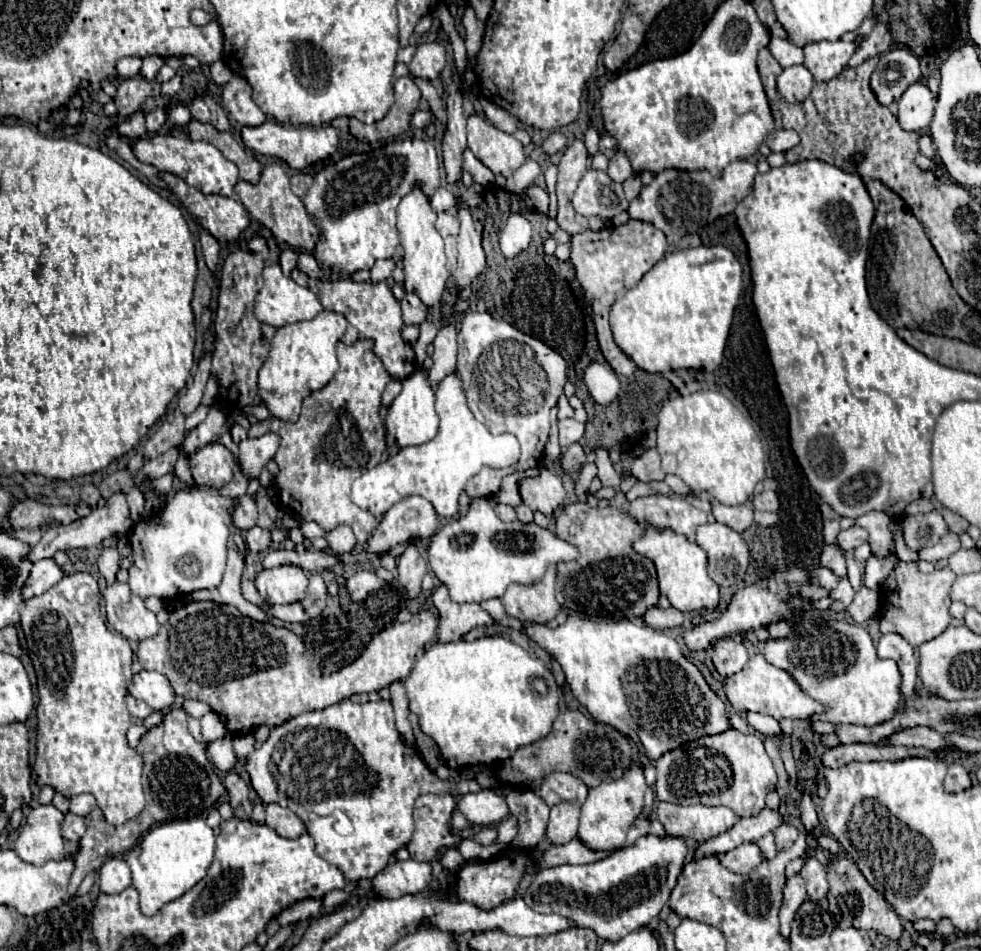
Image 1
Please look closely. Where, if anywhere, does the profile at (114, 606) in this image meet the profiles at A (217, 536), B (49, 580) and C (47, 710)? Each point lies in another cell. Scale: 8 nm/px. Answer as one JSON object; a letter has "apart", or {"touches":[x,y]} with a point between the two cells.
{"A":{"touches":[134,591]},"B":"apart","C":{"touches":[115,630]}}

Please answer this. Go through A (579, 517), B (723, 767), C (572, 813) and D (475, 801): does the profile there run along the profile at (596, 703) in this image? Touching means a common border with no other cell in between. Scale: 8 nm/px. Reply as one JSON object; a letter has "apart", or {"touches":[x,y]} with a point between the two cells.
{"A":{"touches":[609,617]},"B":{"touches":[690,741]},"C":"apart","D":"apart"}

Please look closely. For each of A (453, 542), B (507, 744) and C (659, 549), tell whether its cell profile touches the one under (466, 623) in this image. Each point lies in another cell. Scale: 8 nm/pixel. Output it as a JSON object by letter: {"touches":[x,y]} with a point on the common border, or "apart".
{"A":{"touches":[456,601]},"B":{"touches":[448,641]},"C":"apart"}

